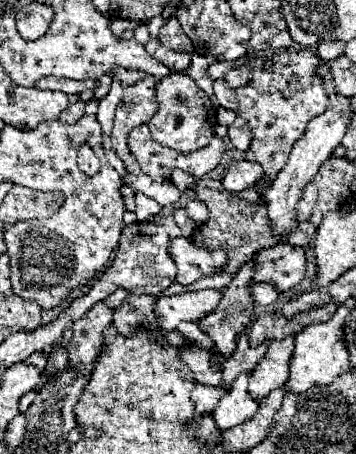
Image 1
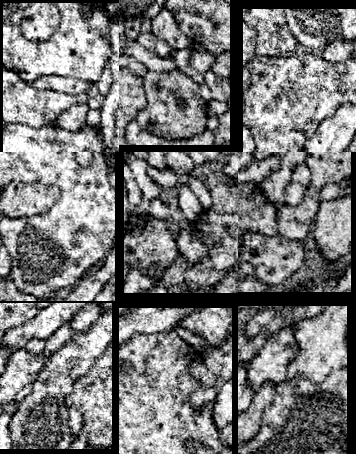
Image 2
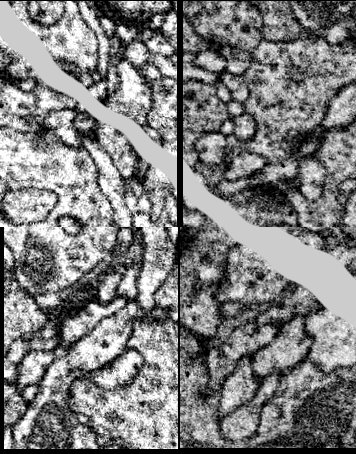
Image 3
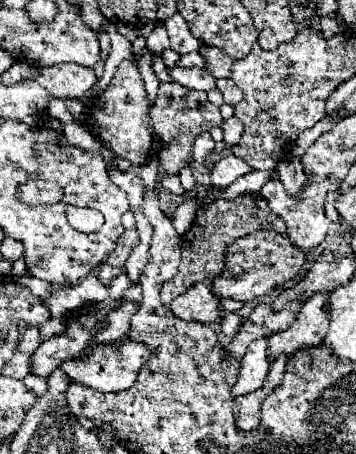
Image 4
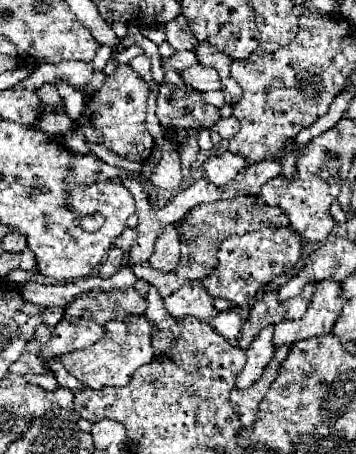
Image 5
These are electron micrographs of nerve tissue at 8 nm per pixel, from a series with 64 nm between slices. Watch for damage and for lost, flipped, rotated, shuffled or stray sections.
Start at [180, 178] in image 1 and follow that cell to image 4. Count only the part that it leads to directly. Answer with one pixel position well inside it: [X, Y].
[180, 114]

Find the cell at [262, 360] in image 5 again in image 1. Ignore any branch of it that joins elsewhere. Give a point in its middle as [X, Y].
[238, 405]

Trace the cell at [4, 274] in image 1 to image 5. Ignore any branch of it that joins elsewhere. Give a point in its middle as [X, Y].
[14, 242]

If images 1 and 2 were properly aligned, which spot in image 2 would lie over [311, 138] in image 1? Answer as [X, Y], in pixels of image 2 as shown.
[316, 147]

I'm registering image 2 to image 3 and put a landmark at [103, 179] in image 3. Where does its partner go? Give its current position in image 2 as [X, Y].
[107, 168]

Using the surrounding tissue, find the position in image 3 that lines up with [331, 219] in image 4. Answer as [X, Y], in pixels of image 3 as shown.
[346, 207]

